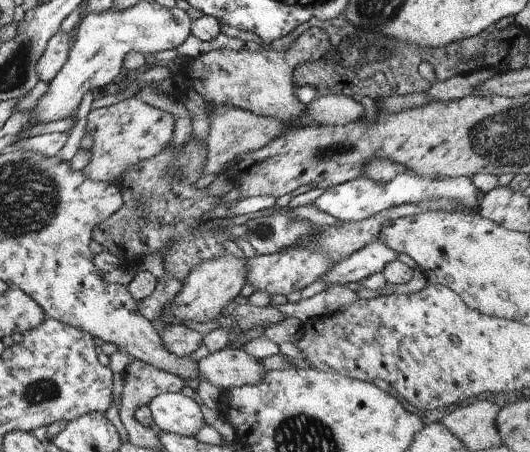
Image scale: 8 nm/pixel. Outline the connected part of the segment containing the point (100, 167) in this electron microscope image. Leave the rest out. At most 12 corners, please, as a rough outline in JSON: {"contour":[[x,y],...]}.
{"contour":[[135,95],[88,114],[82,171],[116,183],[164,151],[174,117]]}

